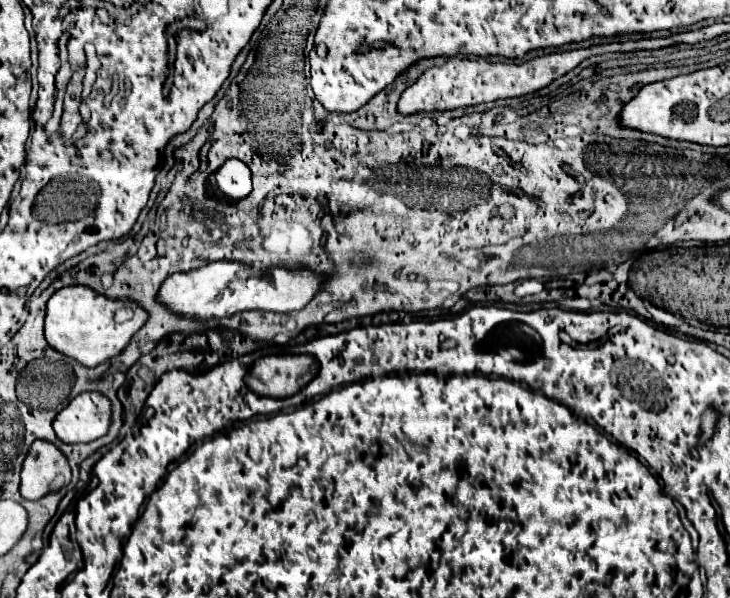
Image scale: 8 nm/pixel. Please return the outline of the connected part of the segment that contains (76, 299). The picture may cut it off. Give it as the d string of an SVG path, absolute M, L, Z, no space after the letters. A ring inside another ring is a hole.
M70 285L58 289L50 301L46 311L46 341L60 353L70 359L80 361L86 367L96 367L116 355L130 343L132 335L148 321L148 313L142 305L134 303L134 317L126 323L116 323L114 315L118 309L126 305L126 299L108 299L86 285Z

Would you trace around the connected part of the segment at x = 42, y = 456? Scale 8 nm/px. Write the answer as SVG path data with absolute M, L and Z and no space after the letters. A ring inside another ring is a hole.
M34 441L22 467L20 493L24 499L36 501L58 491L72 479L66 455L50 441Z

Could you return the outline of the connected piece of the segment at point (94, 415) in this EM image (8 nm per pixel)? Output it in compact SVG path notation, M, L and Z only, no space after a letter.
M86 391L70 401L54 421L54 431L64 443L90 443L104 437L112 423L110 399L98 391Z

